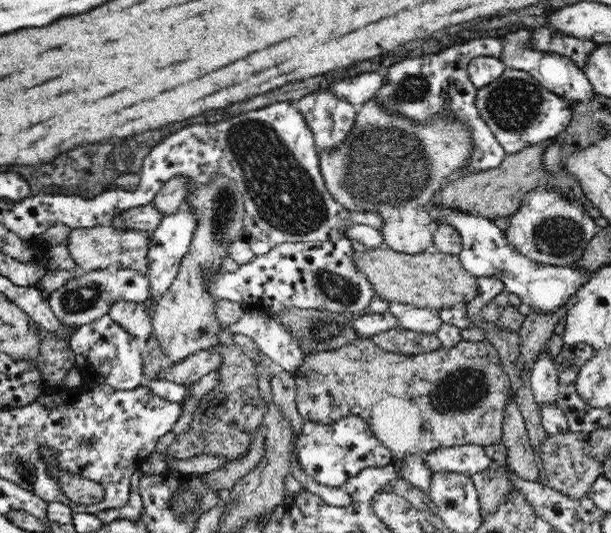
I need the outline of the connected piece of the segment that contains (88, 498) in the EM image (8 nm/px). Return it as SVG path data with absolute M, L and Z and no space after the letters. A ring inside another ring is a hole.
M61 469L53 470L53 475L58 482L61 482L62 491L67 500L83 505L103 502L104 488L98 482L85 477L72 476L71 473Z

